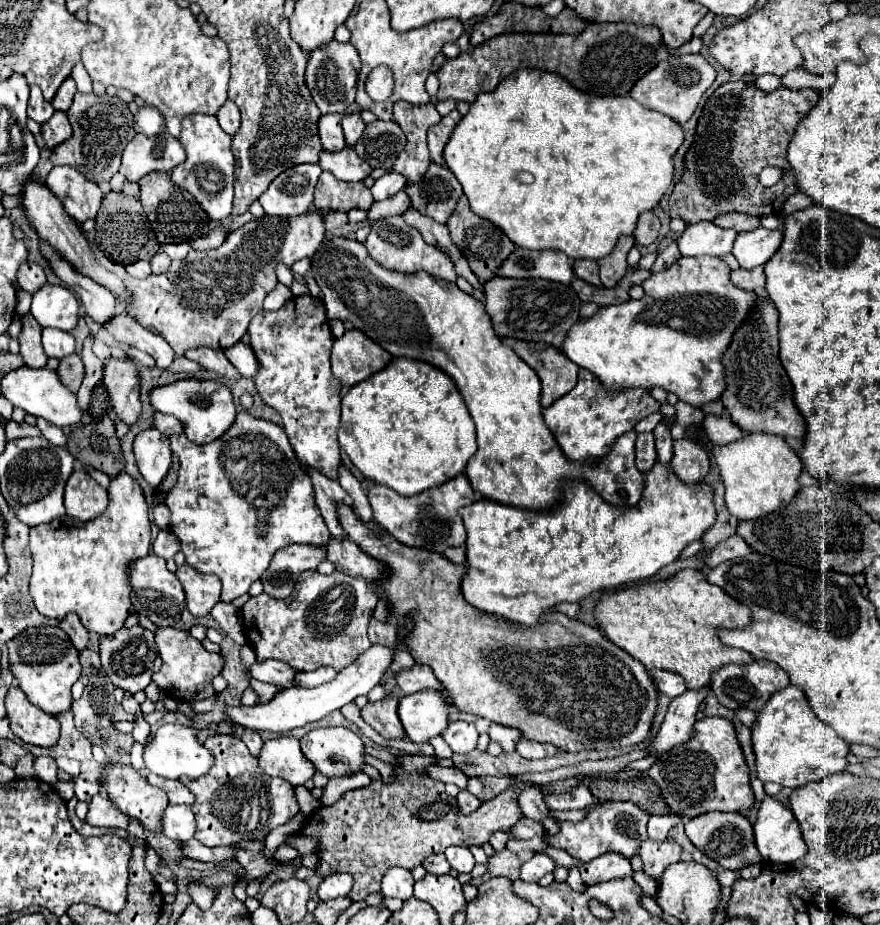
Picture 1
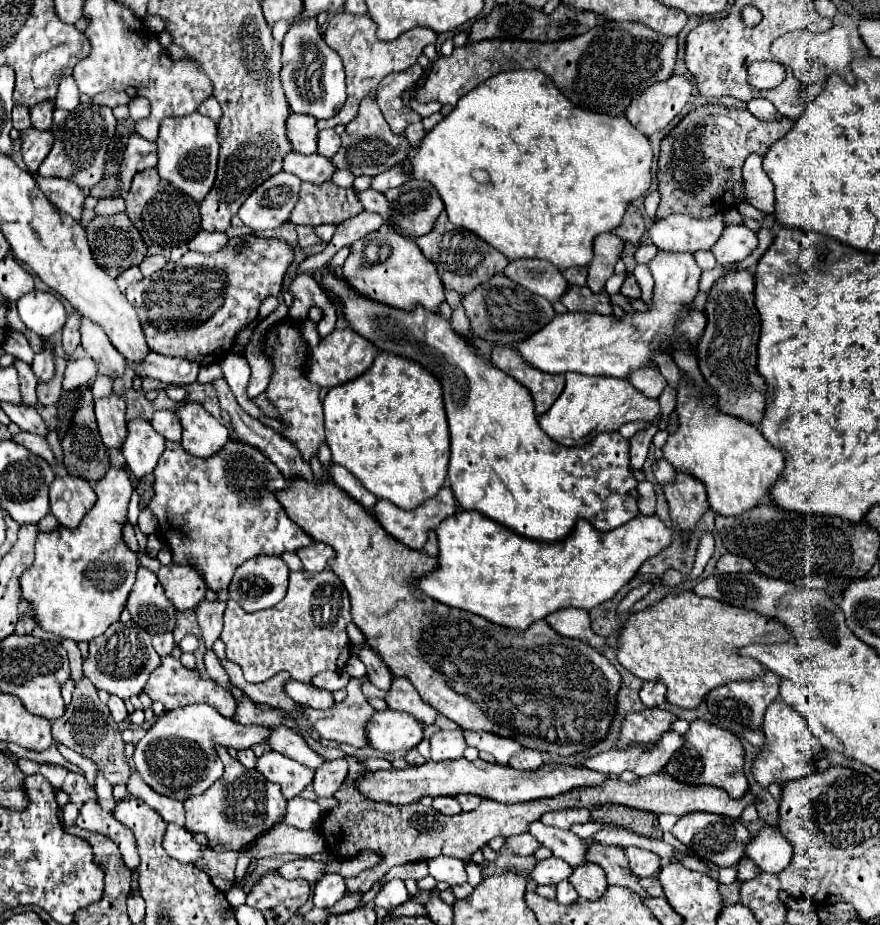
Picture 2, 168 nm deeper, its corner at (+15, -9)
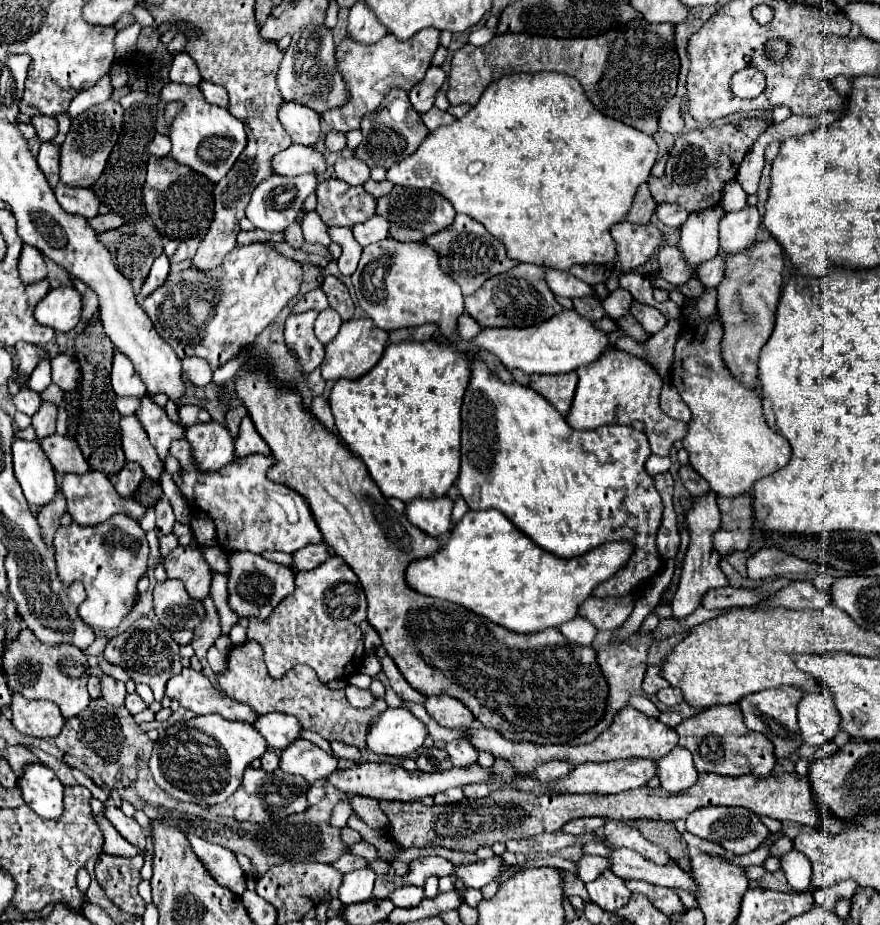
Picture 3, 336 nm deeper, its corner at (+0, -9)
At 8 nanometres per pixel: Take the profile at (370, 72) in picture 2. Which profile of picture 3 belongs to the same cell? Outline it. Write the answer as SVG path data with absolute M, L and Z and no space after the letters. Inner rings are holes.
M435 28L421 30L419 34L415 34L405 42L399 42L395 36L387 34L387 38L379 40L375 46L355 46L355 42L345 38L335 52L335 60L343 76L343 82L347 84L349 100L339 108L323 112L323 120L329 124L329 128L339 132L359 128L361 118L367 112L375 110L375 106L383 102L383 98L391 88L401 88L409 92L417 82L423 80L427 68L431 66L431 58L437 46L439 46L439 30Z

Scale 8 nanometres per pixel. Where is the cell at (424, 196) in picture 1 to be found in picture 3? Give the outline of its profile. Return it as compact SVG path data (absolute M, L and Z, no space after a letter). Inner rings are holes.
M395 186L389 194L377 200L377 214L389 220L391 224L389 236L399 242L423 242L427 236L451 226L455 218L455 210L451 202L443 200L433 190L415 190L403 186Z

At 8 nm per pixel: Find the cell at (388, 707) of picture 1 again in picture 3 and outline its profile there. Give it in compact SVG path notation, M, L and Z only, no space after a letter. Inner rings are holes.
M247 640L241 646L233 646L229 650L227 670L217 674L217 682L227 696L239 702L247 702L259 716L269 712L291 714L299 720L303 728L321 734L327 742L337 740L349 746L357 746L359 750L365 748L365 736L371 726L371 718L375 718L379 710L387 708L383 700L377 700L375 706L369 710L353 708L345 698L345 687L339 690L329 688L317 678L315 670L311 670L309 666L297 666L291 668L289 674L285 674L283 678L271 678L263 662L263 648L255 640Z

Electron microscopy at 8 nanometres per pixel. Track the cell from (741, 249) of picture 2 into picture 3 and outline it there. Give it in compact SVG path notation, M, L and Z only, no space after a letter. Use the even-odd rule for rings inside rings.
M745 206L739 212L727 212L719 224L721 250L723 252L739 252L751 246L757 240L757 230L761 226L761 216L757 206Z

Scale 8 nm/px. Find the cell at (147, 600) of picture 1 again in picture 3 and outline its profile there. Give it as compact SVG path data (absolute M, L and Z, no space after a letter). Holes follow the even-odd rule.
M179 580L159 582L155 586L153 600L155 600L155 614L169 632L185 628L193 630L205 618L203 602L193 600L185 592L183 582Z

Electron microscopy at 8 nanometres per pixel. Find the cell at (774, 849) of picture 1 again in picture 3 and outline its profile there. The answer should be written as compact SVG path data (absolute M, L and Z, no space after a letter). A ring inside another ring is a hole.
M791 850L789 854L781 856L781 868L785 870L785 876L789 884L797 892L805 892L811 884L811 862L805 854Z

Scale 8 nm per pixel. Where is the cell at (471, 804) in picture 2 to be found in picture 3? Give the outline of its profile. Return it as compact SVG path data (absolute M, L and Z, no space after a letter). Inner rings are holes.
M467 784L463 786L463 794L467 798L485 798L489 794L489 788L487 784Z

